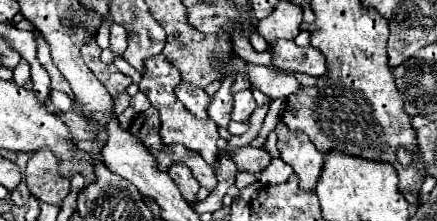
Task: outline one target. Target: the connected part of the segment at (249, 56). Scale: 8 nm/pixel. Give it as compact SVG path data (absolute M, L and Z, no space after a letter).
M236 26L236 28L234 28L234 34L232 34L234 53L247 62L253 64L264 64L264 66L270 66L270 68L278 70L278 68L272 64L272 56L270 56L270 52L256 52L252 48L249 39L243 35L242 30Z

